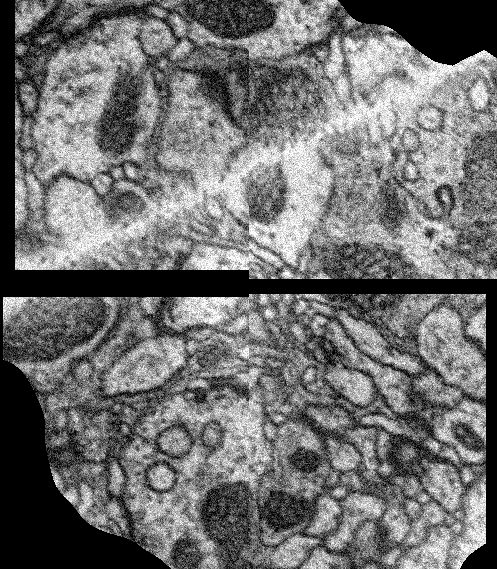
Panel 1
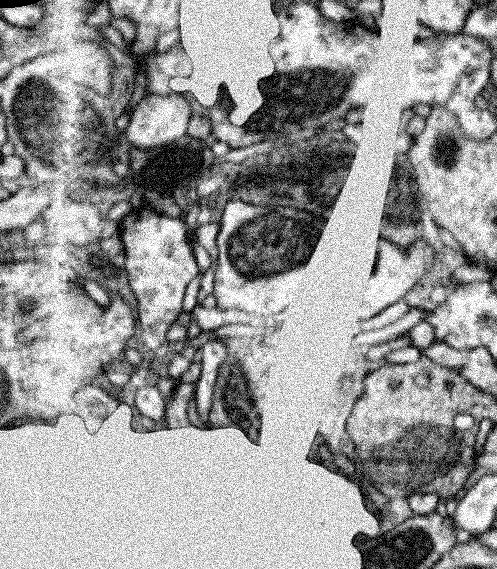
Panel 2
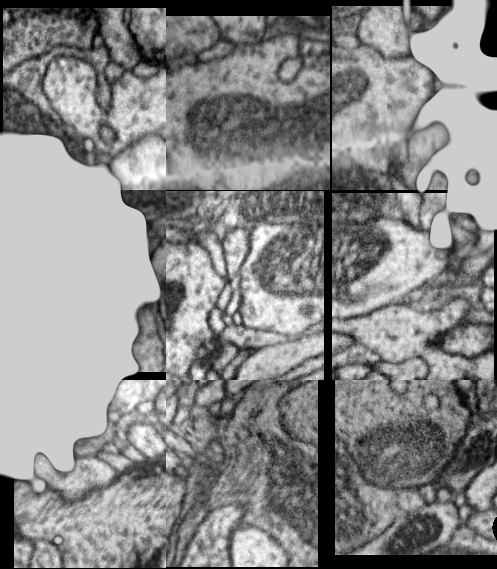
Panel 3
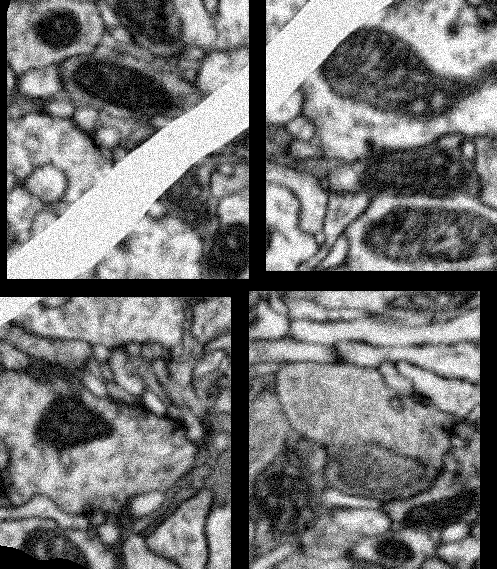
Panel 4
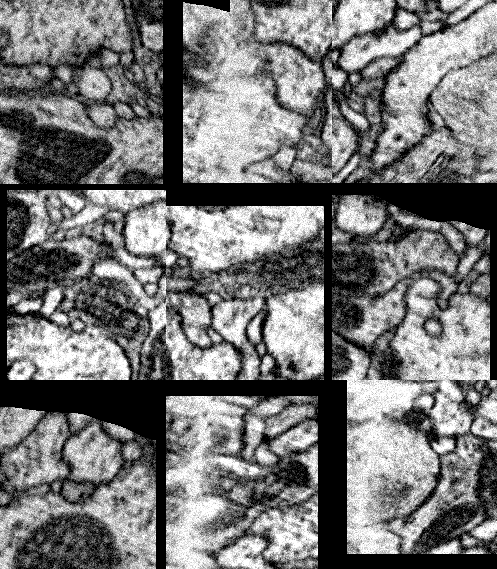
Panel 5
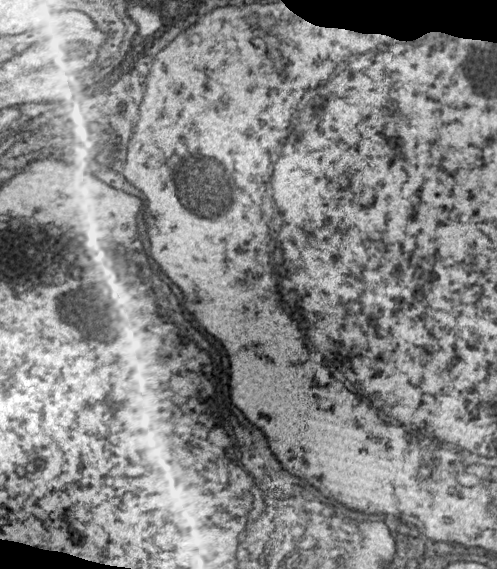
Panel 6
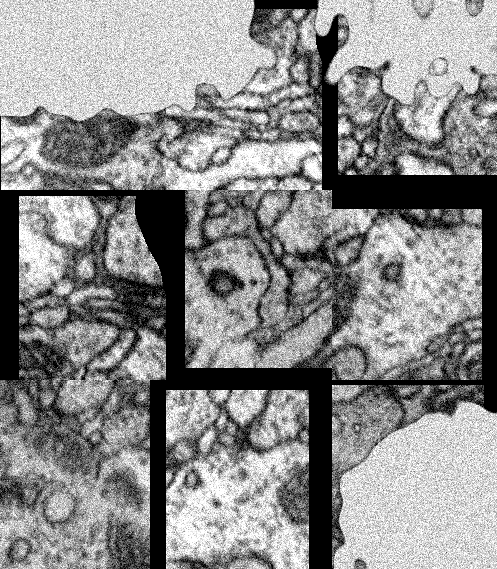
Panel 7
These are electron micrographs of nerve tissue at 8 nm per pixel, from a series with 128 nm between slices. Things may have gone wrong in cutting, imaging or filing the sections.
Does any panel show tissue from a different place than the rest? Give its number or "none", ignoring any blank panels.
6

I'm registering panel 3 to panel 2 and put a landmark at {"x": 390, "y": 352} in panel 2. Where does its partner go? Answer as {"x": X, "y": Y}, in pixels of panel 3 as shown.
{"x": 364, "y": 361}

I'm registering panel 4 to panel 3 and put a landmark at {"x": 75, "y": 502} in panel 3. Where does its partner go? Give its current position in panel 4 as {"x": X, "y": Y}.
{"x": 46, "y": 419}

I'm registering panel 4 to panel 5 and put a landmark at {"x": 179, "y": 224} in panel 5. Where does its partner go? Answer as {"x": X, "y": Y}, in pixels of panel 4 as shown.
{"x": 301, "y": 101}

